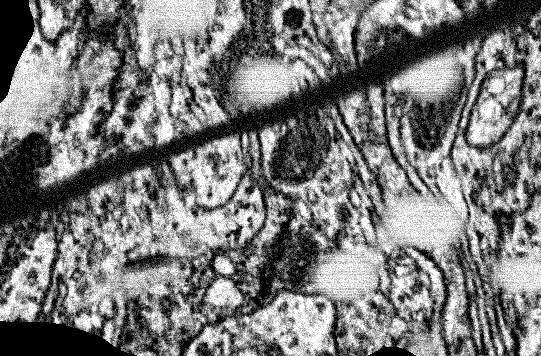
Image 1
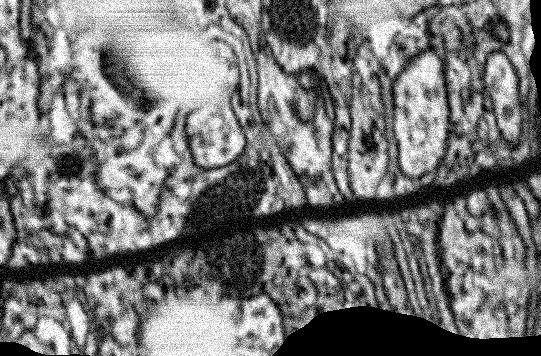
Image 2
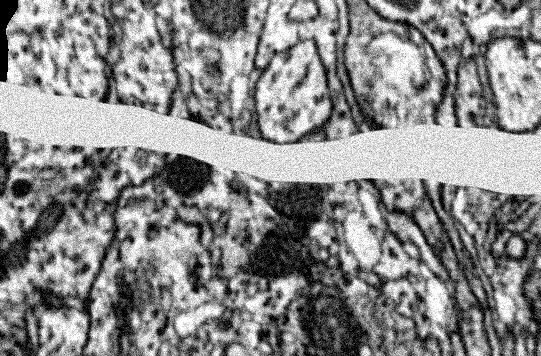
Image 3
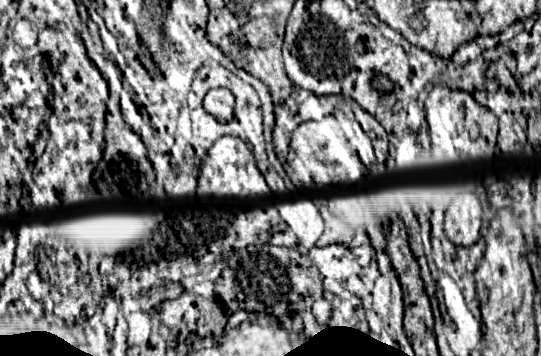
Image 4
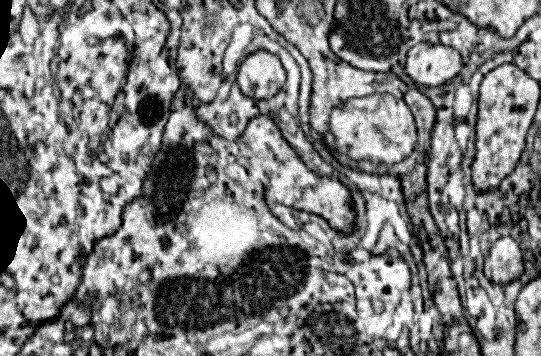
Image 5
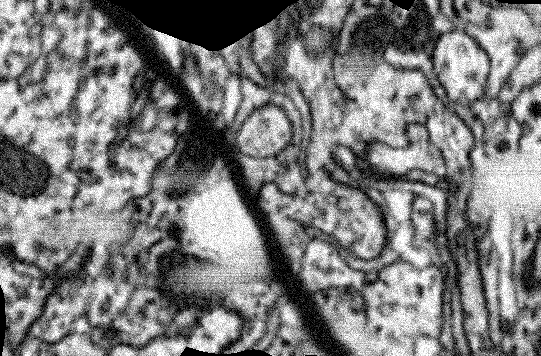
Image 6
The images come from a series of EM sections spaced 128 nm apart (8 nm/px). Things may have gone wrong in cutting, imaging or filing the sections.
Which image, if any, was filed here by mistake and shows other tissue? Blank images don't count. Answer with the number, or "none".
none

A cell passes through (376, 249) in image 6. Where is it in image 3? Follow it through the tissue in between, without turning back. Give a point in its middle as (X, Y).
(292, 102)

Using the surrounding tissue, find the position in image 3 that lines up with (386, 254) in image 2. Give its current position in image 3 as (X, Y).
(463, 297)

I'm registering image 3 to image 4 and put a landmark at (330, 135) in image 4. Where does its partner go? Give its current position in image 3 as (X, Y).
(397, 53)

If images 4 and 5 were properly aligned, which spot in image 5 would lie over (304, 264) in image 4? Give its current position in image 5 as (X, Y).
(349, 288)

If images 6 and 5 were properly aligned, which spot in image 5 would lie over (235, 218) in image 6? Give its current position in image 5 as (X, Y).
(231, 235)

